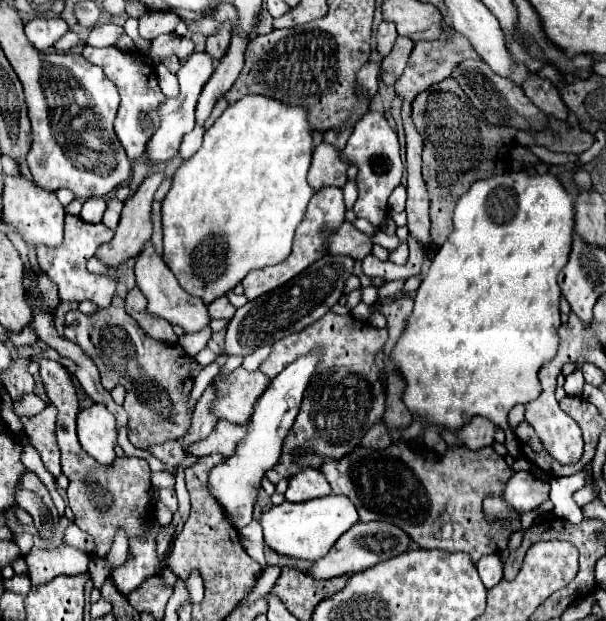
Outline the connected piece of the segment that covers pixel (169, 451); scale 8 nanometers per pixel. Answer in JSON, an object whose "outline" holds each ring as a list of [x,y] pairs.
{"outline":[[[169,440],[167,444],[161,444],[161,446],[151,446],[149,448],[149,452],[157,458],[157,460],[161,460],[163,464],[167,464],[169,468],[173,468],[173,470],[177,470],[179,466],[181,466],[181,462],[185,460],[185,454],[183,454],[183,450],[181,450],[181,442],[179,440]]]}

